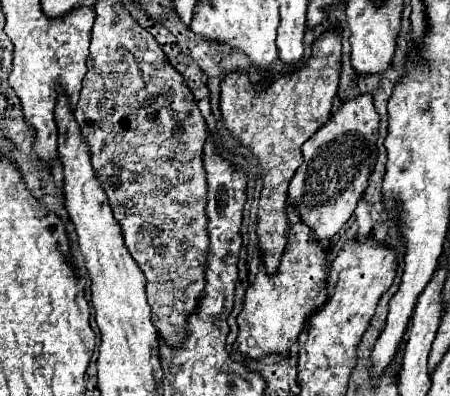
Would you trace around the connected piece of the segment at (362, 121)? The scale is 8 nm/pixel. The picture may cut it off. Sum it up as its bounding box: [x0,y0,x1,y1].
[288,95,380,239]

